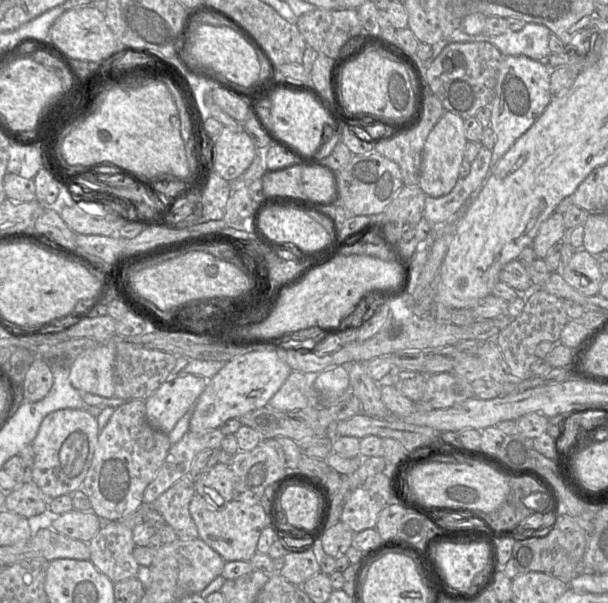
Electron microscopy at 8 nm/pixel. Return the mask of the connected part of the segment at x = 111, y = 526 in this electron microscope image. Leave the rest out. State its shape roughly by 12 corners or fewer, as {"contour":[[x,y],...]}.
{"contour":[[102,521],[89,560],[112,582],[137,578],[132,529]]}

